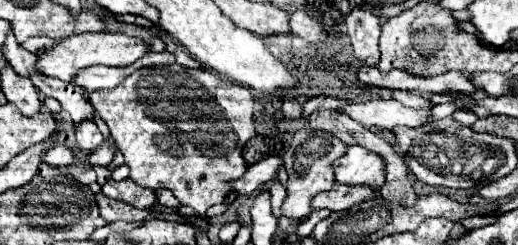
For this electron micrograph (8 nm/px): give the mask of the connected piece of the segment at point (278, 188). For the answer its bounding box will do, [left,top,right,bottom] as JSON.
[270,180,286,218]

